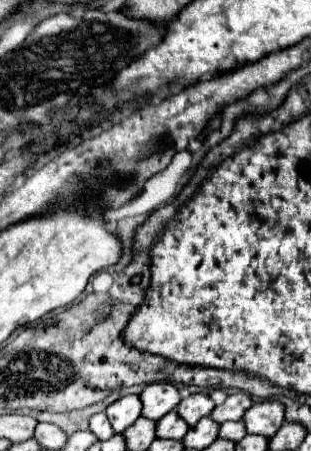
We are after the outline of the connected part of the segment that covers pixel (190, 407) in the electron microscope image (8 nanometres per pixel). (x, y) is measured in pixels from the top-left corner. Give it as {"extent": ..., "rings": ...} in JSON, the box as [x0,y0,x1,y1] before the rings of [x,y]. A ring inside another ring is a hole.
{"extent":[177,393,215,427],"rings":[[[197,393],[189,395],[187,399],[181,399],[181,403],[177,405],[177,413],[189,427],[193,427],[201,417],[207,417],[213,411],[213,407],[215,403],[209,399],[209,395]]]}

